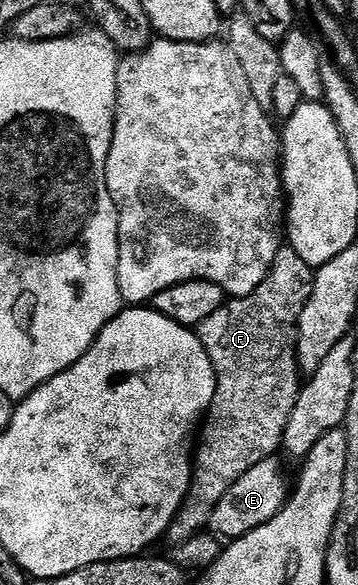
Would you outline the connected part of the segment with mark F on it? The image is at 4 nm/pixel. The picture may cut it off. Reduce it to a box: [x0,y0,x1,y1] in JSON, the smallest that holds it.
[167,244,315,543]

